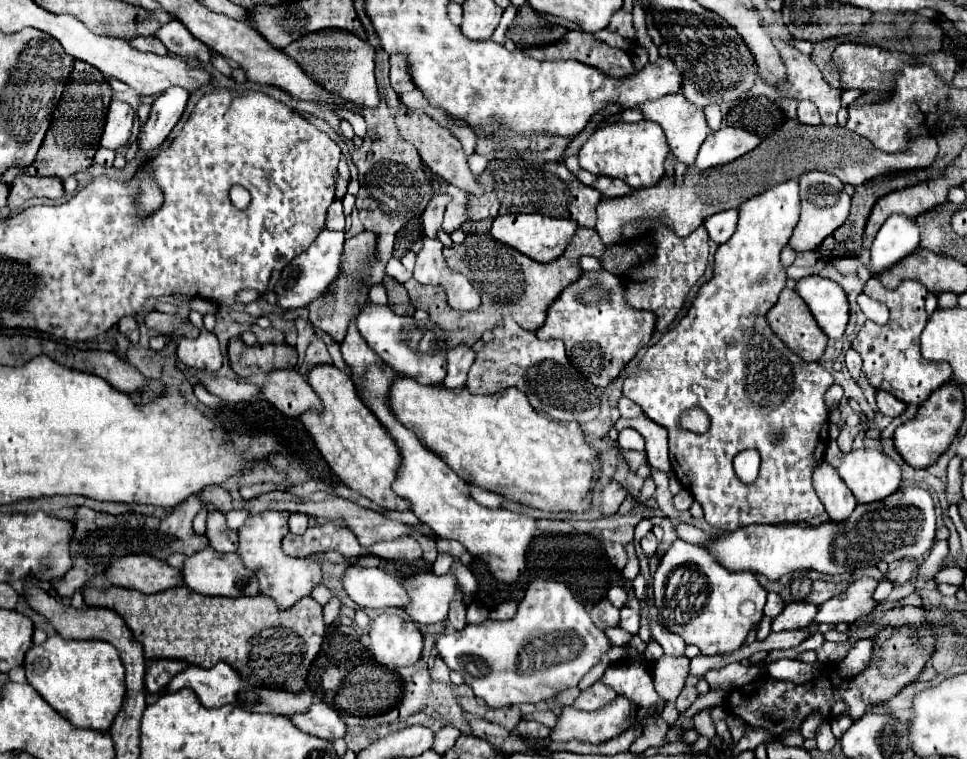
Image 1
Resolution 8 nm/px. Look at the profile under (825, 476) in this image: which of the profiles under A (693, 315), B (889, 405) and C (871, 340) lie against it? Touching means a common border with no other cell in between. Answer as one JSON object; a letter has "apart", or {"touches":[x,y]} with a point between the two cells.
{"A":{"touches":[813,485]},"B":"apart","C":"apart"}

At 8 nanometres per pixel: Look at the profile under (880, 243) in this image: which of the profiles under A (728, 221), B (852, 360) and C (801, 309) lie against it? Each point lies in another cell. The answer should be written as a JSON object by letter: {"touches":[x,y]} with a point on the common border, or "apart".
{"A":"apart","B":"apart","C":"apart"}

